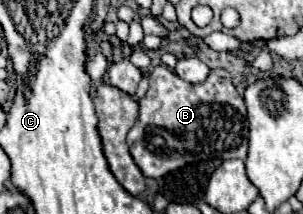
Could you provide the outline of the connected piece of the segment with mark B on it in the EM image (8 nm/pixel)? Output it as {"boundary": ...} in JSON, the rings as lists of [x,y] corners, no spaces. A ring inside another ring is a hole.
{"boundary":[[[162,65],[154,71],[150,71],[150,89],[148,89],[146,97],[148,99],[138,101],[140,115],[128,133],[130,153],[146,177],[160,179],[166,173],[180,169],[184,163],[196,163],[196,161],[208,161],[208,159],[246,159],[246,153],[248,153],[246,107],[244,107],[242,95],[238,95],[236,87],[232,85],[232,77],[228,71],[214,69],[210,73],[210,77],[206,79],[206,83],[192,85]],[[166,133],[168,133],[168,137],[172,137],[174,147],[168,147]]]}

